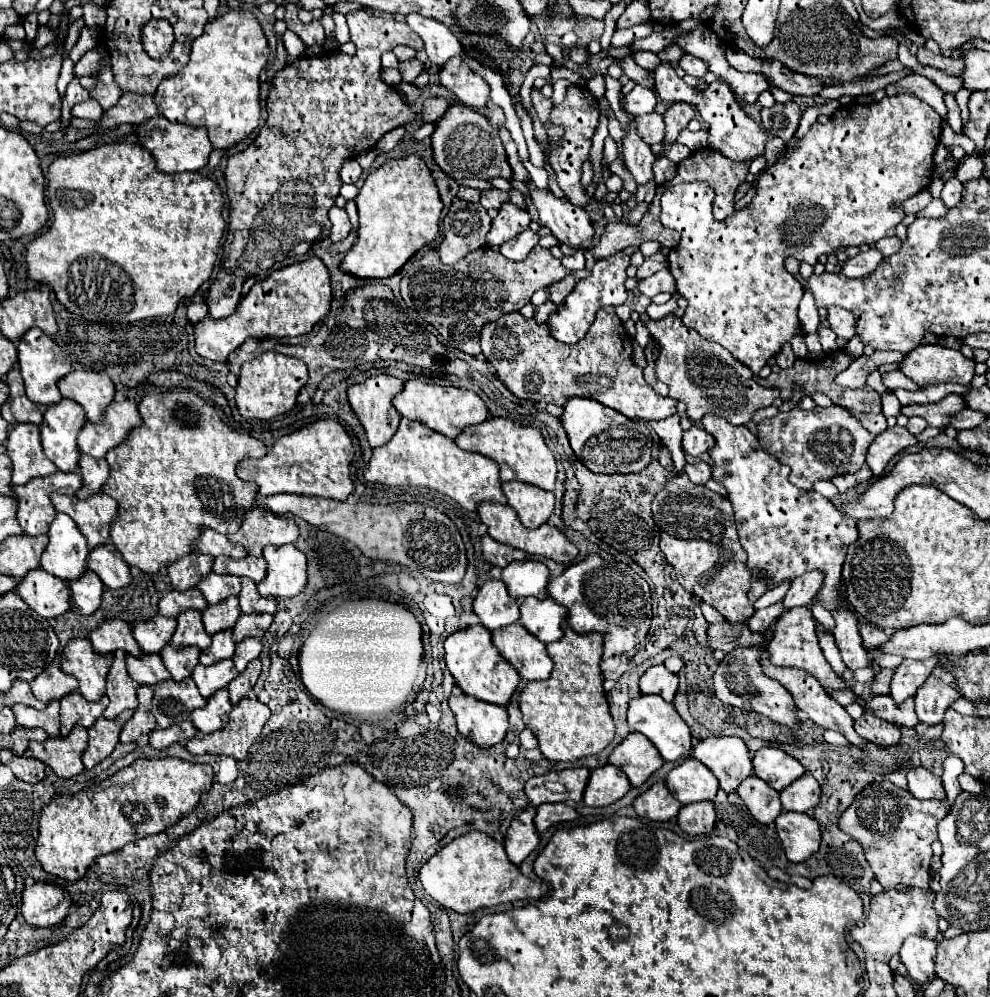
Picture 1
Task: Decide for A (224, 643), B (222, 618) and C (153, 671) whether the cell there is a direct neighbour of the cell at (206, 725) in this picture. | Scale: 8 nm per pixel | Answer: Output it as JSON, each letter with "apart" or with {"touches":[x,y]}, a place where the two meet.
{"A":"apart","B":"apart","C":"apart"}

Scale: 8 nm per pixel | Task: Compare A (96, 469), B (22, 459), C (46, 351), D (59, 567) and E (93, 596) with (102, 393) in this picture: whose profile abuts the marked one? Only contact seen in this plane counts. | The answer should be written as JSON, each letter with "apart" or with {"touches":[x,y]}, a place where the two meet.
{"A":"apart","B":"apart","C":{"touches":[58,381]},"D":"apart","E":"apart"}

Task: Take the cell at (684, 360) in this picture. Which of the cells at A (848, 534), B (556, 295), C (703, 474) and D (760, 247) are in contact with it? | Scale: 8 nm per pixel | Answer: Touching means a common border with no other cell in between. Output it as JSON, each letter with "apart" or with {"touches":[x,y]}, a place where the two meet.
{"A":{"touches":[722,418]},"B":"apart","C":"apart","D":{"touches":[718,344]}}

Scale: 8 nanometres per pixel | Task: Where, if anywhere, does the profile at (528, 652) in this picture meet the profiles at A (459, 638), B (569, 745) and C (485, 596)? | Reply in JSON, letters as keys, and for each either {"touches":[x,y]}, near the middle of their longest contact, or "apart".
{"A":{"touches":[503,656]},"B":{"touches":[552,667]},"C":{"touches":[504,626]}}

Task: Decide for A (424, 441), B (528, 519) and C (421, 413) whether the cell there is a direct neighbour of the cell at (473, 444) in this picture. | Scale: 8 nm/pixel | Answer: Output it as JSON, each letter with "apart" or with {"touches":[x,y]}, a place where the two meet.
{"A":{"touches":[480,454]},"B":{"touches":[528,483]},"C":{"touches":[470,425]}}

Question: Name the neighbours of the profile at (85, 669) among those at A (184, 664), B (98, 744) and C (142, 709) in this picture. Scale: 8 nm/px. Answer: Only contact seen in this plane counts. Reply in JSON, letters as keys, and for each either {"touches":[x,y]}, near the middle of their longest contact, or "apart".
{"A":"apart","B":"apart","C":"apart"}

